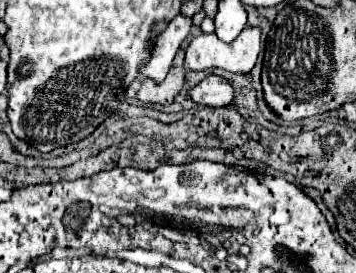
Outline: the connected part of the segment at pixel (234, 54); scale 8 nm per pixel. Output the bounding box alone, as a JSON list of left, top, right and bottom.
[184,27,260,75]

